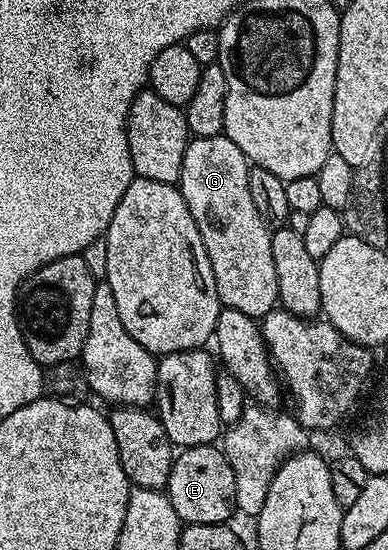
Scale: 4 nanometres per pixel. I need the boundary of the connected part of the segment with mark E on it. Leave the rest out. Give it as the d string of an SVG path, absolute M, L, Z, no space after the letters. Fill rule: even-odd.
M219 445L190 446L172 459L170 480L166 487L170 504L184 524L224 524L236 510L234 468Z

